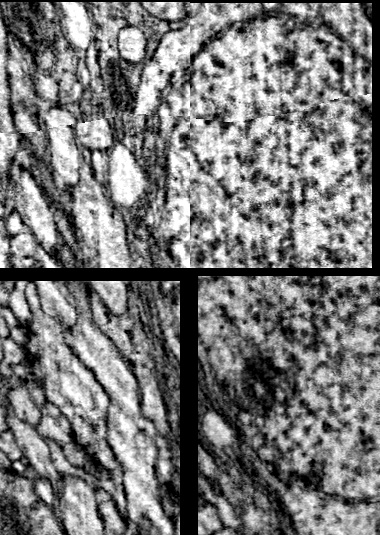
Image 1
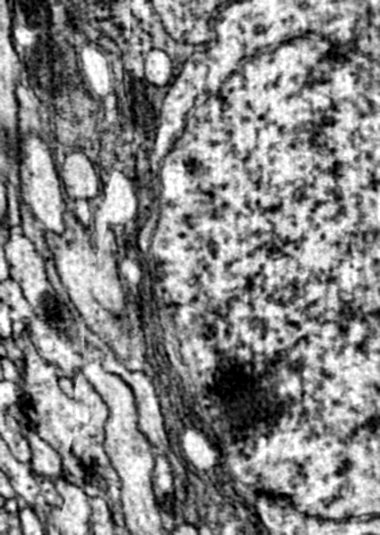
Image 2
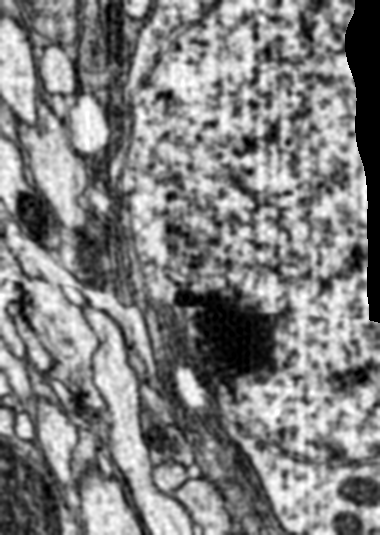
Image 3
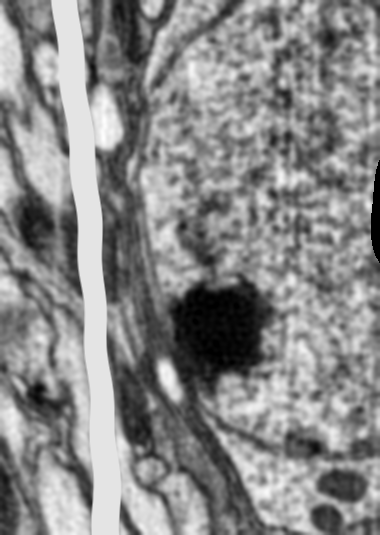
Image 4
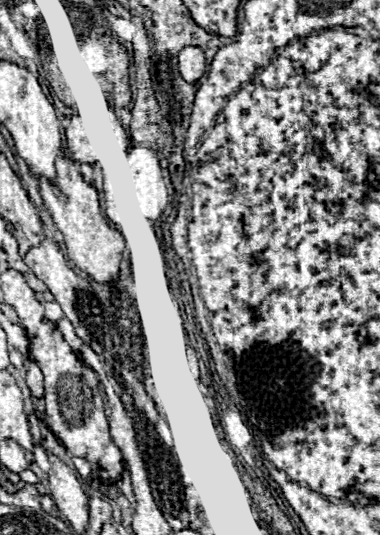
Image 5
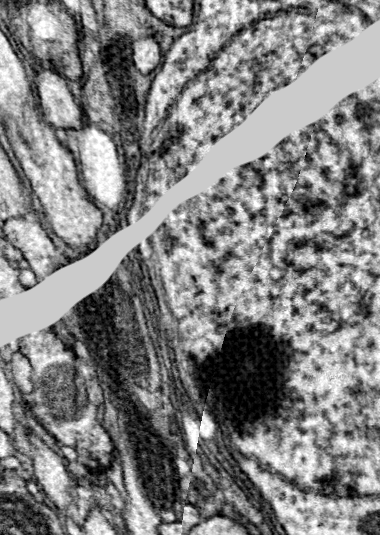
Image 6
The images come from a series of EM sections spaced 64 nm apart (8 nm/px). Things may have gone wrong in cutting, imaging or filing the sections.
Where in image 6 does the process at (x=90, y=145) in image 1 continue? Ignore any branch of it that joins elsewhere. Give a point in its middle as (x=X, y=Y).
(x=58, y=106)

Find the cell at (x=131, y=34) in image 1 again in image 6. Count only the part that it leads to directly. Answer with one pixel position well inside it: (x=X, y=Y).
(x=147, y=53)

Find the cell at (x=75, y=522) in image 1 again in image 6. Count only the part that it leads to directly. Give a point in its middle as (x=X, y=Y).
(x=51, y=472)

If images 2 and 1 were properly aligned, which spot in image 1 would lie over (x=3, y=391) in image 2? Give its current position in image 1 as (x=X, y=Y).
(x=7, y=351)

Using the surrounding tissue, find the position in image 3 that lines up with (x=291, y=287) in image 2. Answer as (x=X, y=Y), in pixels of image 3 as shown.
(x=259, y=223)

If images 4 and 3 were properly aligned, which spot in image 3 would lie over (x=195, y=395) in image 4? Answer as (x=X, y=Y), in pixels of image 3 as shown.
(x=215, y=401)

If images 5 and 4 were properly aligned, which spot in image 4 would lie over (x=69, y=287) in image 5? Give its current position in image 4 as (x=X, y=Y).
(x=20, y=207)

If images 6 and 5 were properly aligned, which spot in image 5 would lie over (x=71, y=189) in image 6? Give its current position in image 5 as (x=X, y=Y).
(x=93, y=217)

